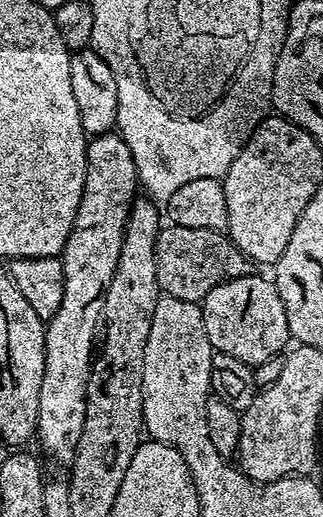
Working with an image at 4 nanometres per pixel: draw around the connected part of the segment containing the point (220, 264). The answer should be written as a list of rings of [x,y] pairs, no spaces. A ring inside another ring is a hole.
[[[168,223],[160,227],[155,243],[157,282],[160,293],[181,298],[181,302],[199,304],[221,282],[250,276],[253,262],[232,242],[226,231],[193,230],[189,226]]]

